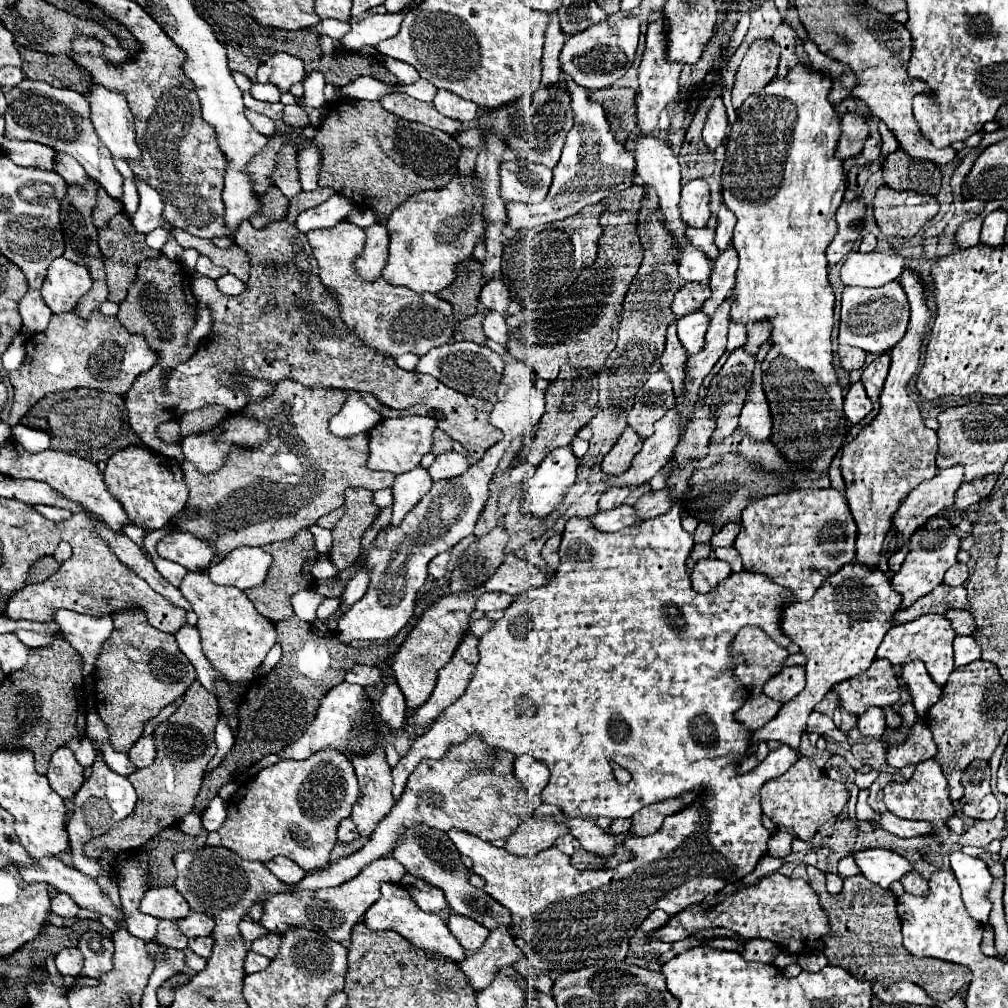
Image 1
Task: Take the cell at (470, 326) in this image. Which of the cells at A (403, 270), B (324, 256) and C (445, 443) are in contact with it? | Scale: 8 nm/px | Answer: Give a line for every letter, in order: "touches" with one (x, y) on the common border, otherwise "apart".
A: apart
B: touches (454, 331)
C: apart

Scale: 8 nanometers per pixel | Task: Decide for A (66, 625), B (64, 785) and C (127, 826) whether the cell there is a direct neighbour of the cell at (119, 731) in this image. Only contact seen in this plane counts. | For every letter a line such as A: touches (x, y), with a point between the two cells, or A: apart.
A: touches (103, 642)
B: apart
C: touches (189, 687)

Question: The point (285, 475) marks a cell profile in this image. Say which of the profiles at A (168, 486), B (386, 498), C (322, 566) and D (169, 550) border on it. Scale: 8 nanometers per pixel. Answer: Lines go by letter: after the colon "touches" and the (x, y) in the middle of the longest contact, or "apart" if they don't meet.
A: touches (185, 485)
B: touches (381, 488)
C: apart
D: touches (197, 538)

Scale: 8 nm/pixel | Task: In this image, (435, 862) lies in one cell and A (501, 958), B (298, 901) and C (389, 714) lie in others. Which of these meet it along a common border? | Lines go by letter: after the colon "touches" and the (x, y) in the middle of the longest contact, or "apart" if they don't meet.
A: touches (499, 926)
B: touches (399, 863)
C: apart

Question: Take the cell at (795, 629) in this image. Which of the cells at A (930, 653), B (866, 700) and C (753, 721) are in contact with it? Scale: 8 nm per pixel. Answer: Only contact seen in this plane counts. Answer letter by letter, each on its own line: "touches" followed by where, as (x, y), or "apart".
A: touches (881, 642)
B: touches (853, 676)
C: touches (770, 719)

